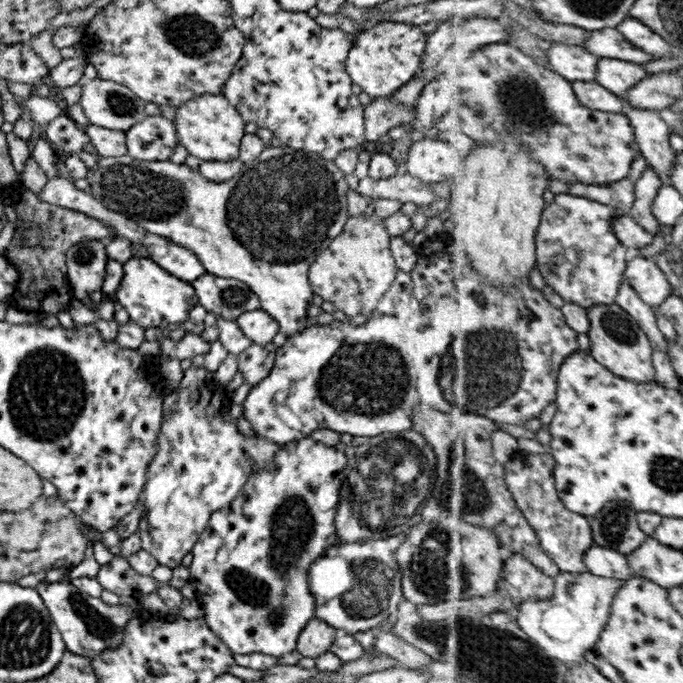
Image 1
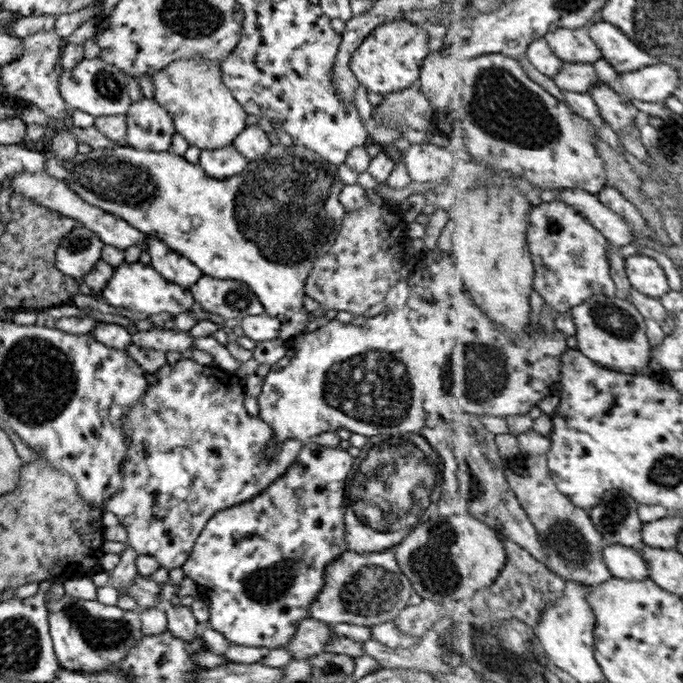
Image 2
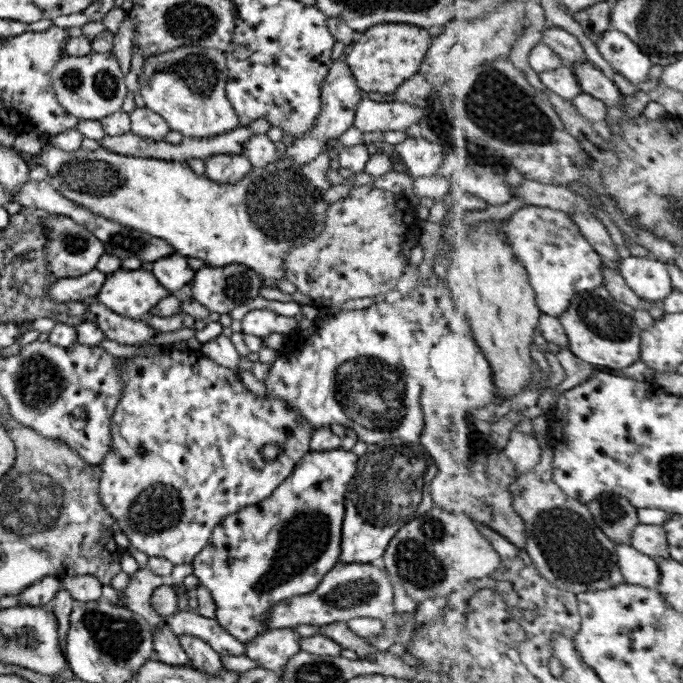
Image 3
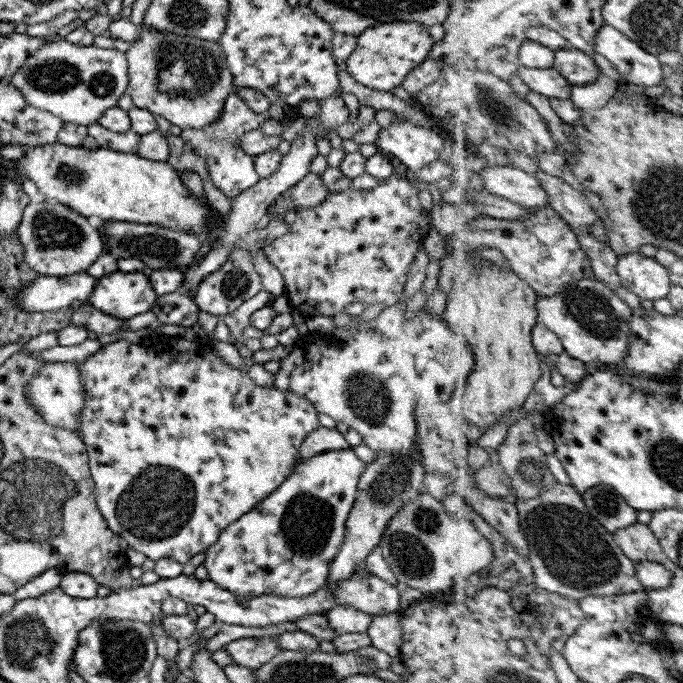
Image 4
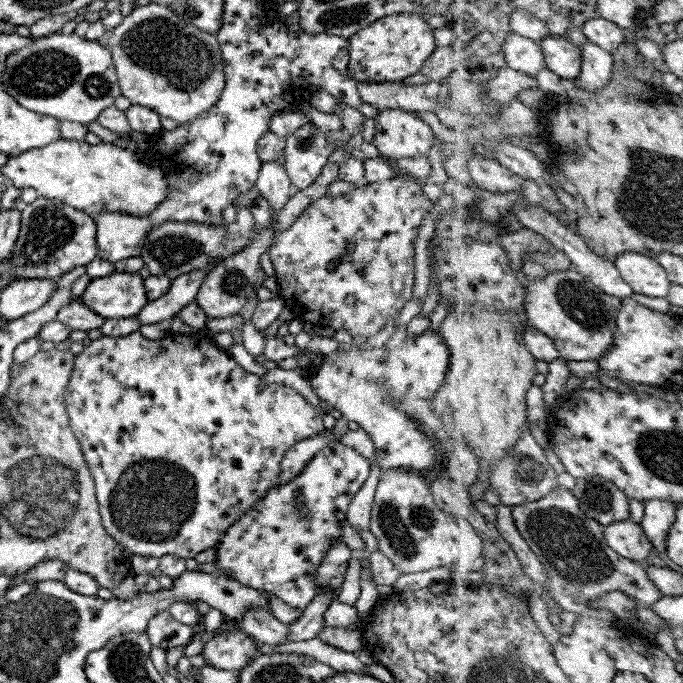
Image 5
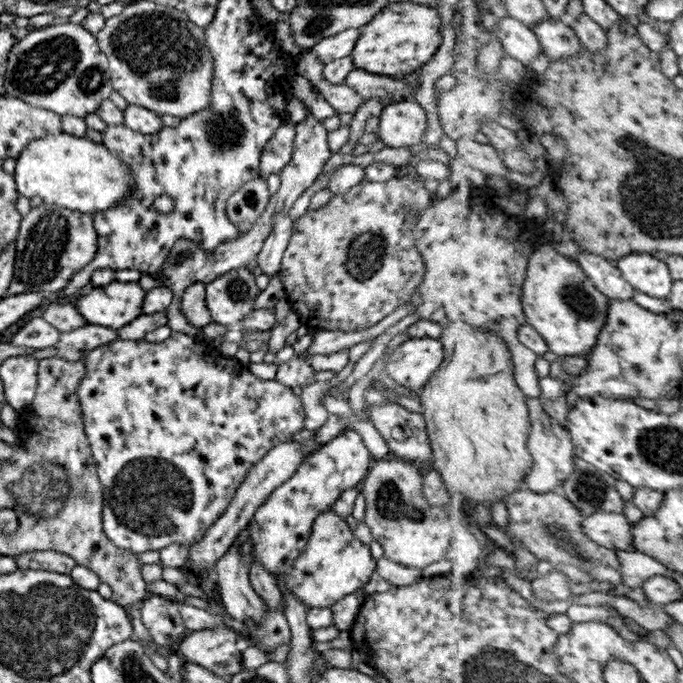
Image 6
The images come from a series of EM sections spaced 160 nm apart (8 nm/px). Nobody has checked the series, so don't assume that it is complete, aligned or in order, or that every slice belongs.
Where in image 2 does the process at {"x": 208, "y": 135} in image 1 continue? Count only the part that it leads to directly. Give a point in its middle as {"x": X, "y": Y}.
{"x": 202, "y": 111}

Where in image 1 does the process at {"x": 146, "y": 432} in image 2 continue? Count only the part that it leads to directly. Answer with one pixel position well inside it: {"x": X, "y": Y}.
{"x": 200, "y": 463}

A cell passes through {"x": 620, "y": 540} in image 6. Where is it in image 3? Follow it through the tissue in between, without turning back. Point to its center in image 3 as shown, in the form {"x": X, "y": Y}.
{"x": 652, "y": 540}

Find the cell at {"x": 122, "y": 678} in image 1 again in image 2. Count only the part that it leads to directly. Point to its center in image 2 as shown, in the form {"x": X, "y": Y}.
{"x": 160, "y": 666}

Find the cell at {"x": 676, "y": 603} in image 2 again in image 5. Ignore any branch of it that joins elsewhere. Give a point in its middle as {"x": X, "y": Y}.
{"x": 596, "y": 652}

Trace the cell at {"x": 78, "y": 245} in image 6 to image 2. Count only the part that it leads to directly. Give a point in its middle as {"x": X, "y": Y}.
{"x": 80, "y": 251}

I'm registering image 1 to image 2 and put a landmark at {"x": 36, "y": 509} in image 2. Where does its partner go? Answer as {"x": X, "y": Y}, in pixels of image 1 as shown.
{"x": 45, "y": 514}

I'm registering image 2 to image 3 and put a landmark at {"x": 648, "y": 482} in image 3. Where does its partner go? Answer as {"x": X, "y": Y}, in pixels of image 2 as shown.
{"x": 647, "y": 477}

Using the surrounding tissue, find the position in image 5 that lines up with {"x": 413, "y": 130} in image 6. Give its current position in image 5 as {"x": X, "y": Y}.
{"x": 409, "y": 135}

